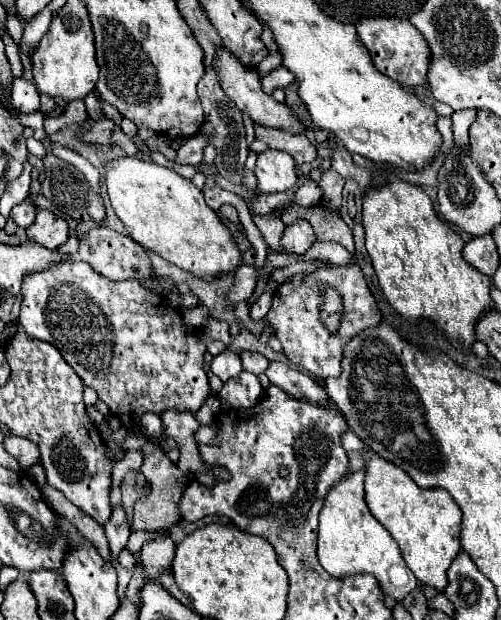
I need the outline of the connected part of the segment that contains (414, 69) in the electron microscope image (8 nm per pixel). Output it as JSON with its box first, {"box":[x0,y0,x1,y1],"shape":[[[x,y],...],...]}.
{"box":[355,18,429,88],"shape":[[[361,18],[355,22],[357,34],[365,48],[369,50],[373,64],[377,66],[379,72],[389,76],[395,82],[401,82],[401,86],[411,88],[425,84],[427,80],[427,64],[429,64],[429,46],[421,32],[403,18]]]}

